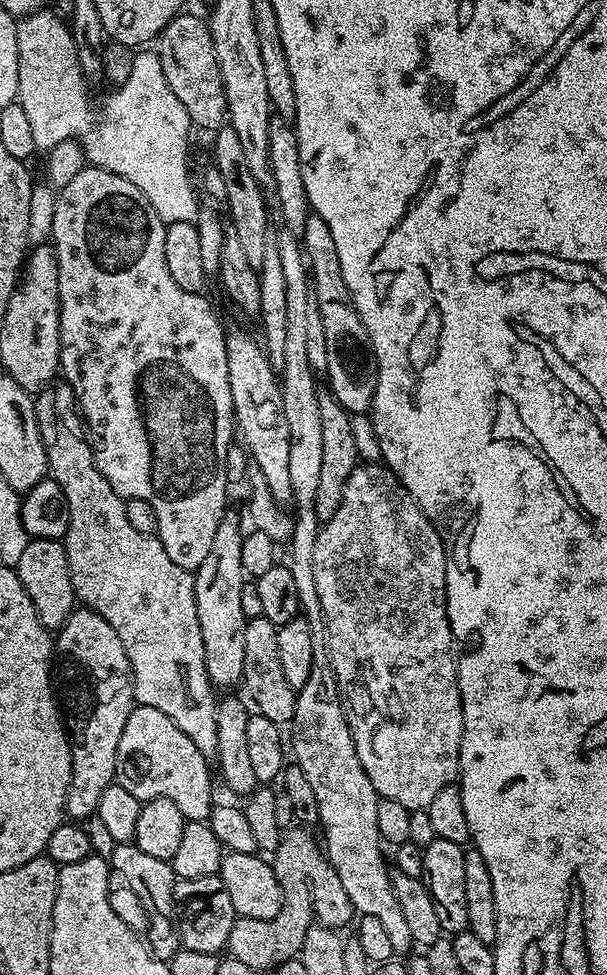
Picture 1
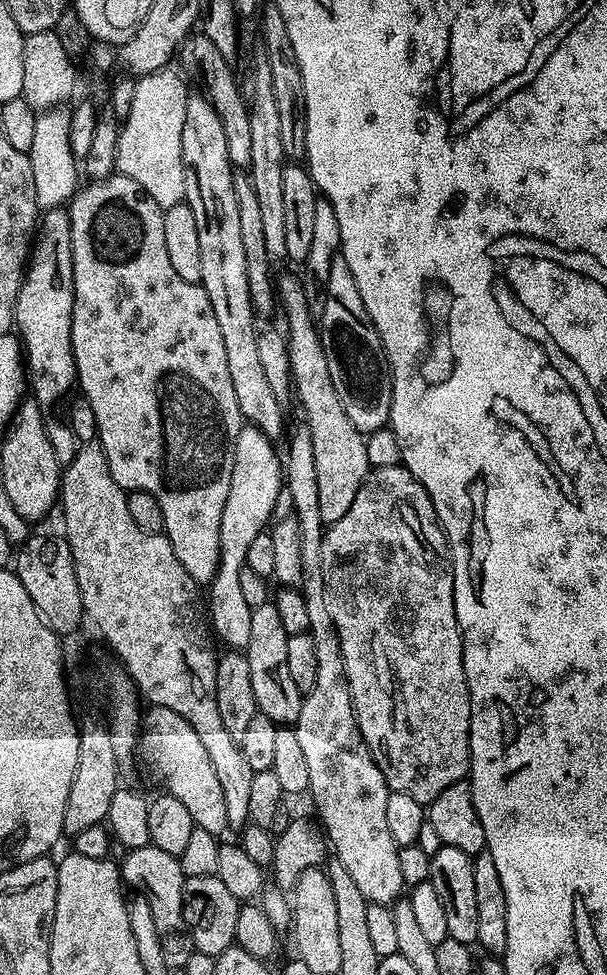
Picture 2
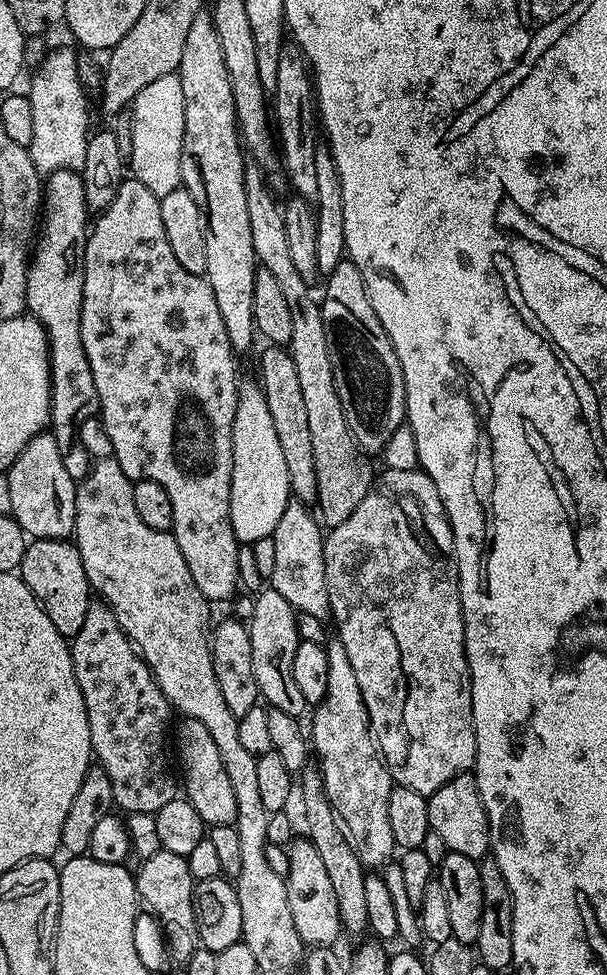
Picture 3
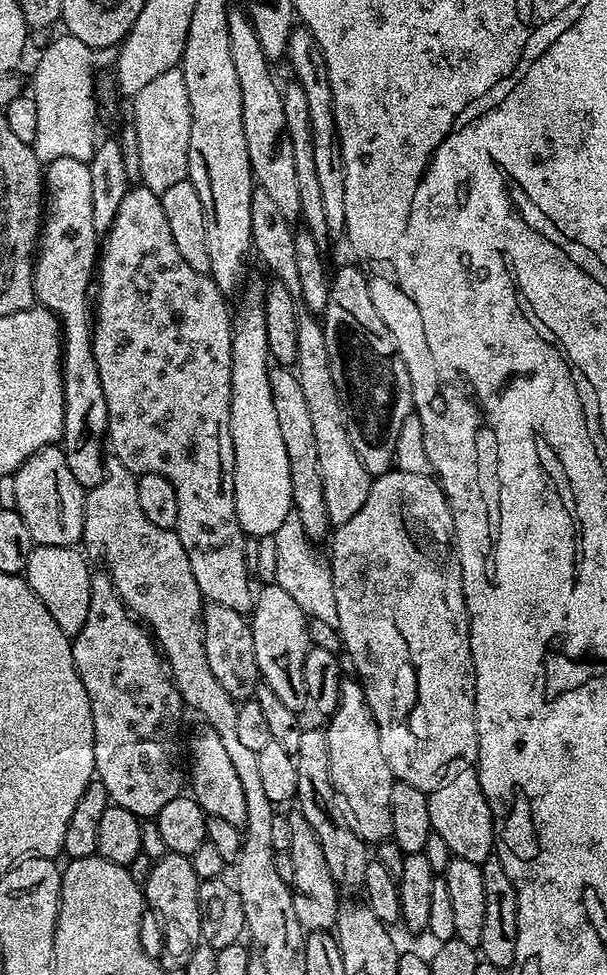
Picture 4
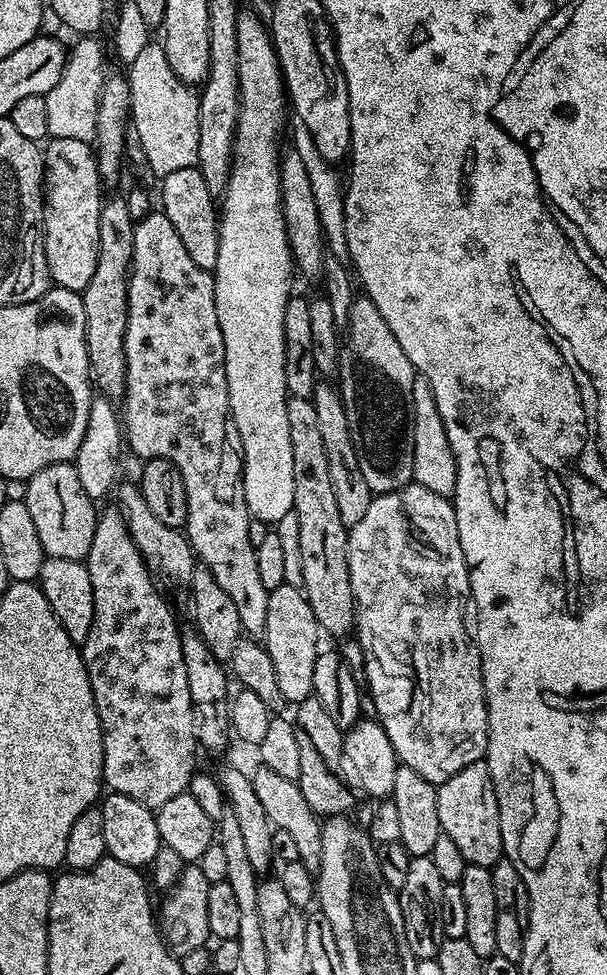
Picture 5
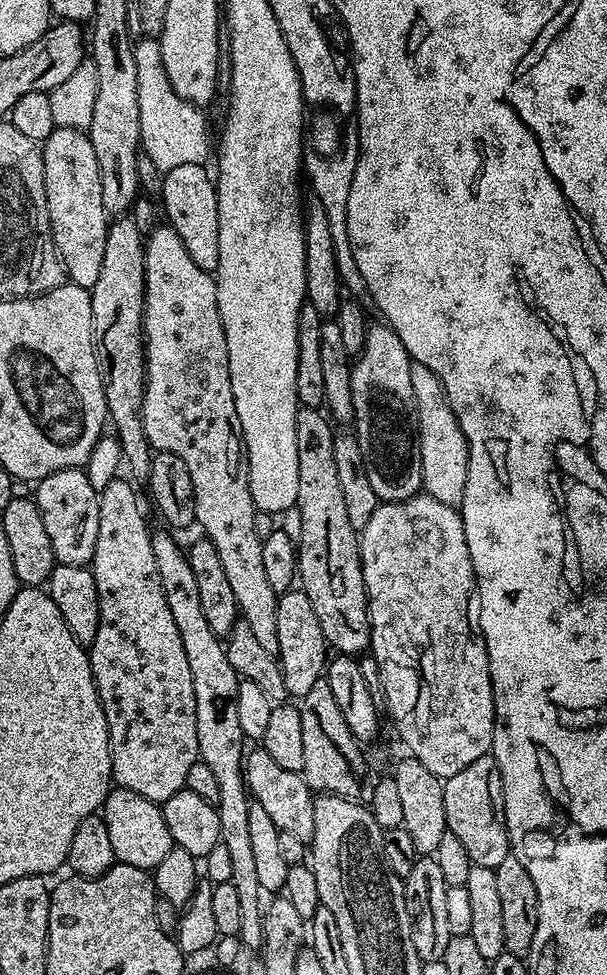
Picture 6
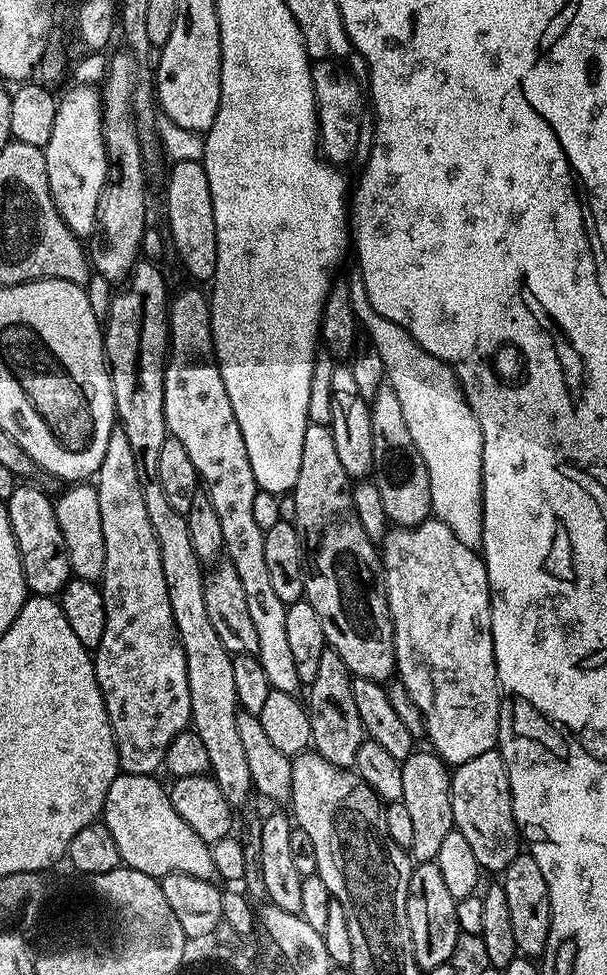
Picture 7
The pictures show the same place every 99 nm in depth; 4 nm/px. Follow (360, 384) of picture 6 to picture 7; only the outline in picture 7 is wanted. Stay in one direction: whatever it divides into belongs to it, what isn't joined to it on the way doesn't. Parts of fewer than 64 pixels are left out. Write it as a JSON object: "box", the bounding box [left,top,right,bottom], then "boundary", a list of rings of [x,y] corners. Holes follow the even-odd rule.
{"box":[370,382,432,528],"boundary":[[[383,382],[370,401],[372,417],[372,470],[370,481],[377,487],[382,498],[382,507],[387,519],[401,528],[413,528],[432,516],[430,502],[430,474],[414,438],[410,438],[410,426],[406,426],[406,417],[402,412],[402,402],[392,388],[391,383]]]}

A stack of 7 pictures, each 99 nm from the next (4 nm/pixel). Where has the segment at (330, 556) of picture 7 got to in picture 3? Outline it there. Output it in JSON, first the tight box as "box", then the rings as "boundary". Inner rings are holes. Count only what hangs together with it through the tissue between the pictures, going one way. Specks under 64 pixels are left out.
{"box":[258,346,318,506],"boundary":[[[268,346],[260,356],[260,380],[258,387],[266,398],[266,407],[270,409],[270,418],[274,421],[274,431],[278,434],[278,443],[282,445],[282,455],[286,457],[286,474],[292,487],[291,495],[307,506],[315,505],[318,494],[318,478],[314,474],[314,445],[310,439],[310,417],[306,415],[306,401],[302,399],[302,386],[298,383],[298,366],[295,356],[288,353],[287,347]]]}

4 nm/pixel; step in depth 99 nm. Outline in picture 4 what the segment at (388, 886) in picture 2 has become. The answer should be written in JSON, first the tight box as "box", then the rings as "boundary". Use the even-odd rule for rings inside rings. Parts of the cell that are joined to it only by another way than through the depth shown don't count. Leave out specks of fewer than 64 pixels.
{"box":[326,679,394,842],"boundary":[[[341,679],[340,705],[326,724],[330,774],[343,803],[344,800],[348,803],[347,811],[354,821],[356,835],[365,842],[373,842],[380,838],[387,839],[392,833],[390,790],[394,777],[386,762],[386,754],[382,754],[378,726],[364,697],[364,685],[359,679],[351,679]]]}

